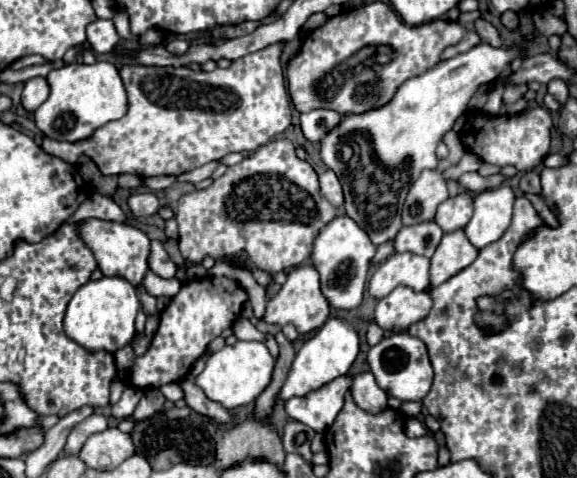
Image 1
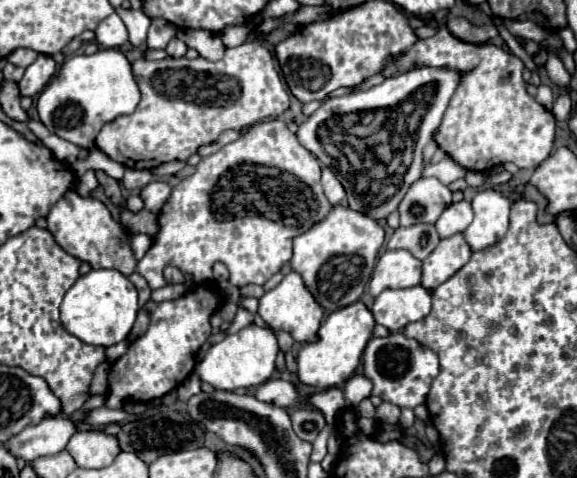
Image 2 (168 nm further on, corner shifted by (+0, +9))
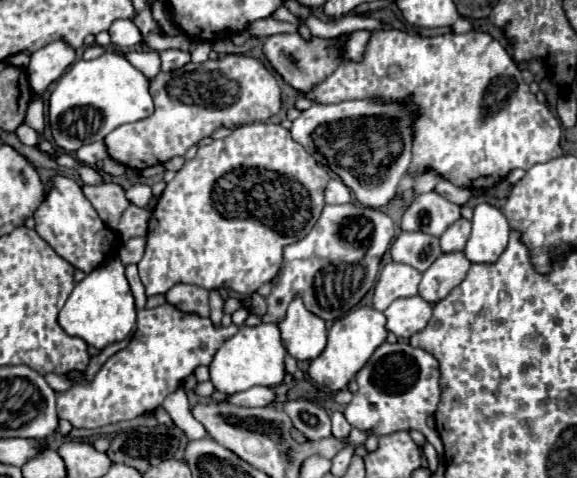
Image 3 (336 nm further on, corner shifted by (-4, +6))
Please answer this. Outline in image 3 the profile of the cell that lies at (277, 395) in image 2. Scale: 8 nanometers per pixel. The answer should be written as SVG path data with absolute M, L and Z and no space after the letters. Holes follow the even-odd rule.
M255 386L245 392L237 392L229 396L231 404L241 404L241 406L269 406L273 400L275 400L275 392L263 386Z

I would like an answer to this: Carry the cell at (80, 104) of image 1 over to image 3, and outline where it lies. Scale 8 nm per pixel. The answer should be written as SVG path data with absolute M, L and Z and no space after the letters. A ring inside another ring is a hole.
M107 50L95 60L77 60L57 80L57 86L49 98L49 124L55 144L65 152L75 152L83 144L103 140L111 130L121 124L137 122L153 112L153 100L149 94L149 80L131 62L119 54Z

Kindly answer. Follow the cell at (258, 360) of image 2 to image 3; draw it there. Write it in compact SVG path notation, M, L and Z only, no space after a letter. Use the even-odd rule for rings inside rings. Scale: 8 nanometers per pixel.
M259 322L257 326L241 326L235 336L225 340L225 344L213 356L209 364L211 382L221 394L237 394L253 386L277 386L285 378L285 348L275 324Z

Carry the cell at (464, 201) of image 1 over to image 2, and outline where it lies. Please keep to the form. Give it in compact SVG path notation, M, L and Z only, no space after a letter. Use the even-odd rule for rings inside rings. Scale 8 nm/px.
M461 201L461 203L451 203L443 213L441 217L437 219L435 227L437 227L437 233L441 239L447 239L447 237L453 237L457 233L463 233L469 223L473 219L473 209L467 201Z

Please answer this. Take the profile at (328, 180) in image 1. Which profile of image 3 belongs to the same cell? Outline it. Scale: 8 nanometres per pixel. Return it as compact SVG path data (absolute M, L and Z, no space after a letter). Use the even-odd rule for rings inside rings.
M331 178L325 190L325 204L345 204L345 202L351 202L349 188L339 178Z

